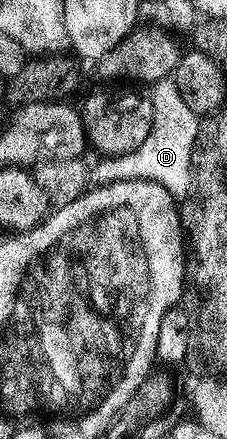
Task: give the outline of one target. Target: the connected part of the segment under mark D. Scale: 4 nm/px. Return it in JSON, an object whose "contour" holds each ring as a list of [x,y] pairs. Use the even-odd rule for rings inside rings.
{"contour":[[[174,77],[163,78],[152,83],[149,97],[153,104],[153,127],[141,146],[131,153],[121,157],[100,159],[97,170],[111,170],[111,174],[97,174],[98,181],[131,182],[133,179],[143,179],[159,183],[171,196],[181,200],[190,195],[191,188],[191,158],[195,146],[196,134],[199,131],[200,117],[181,99]]]}

